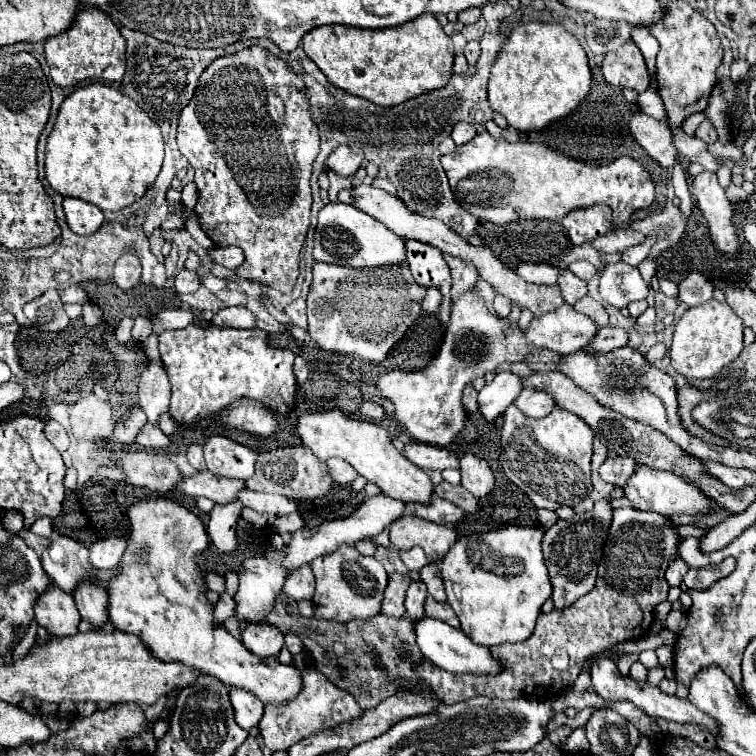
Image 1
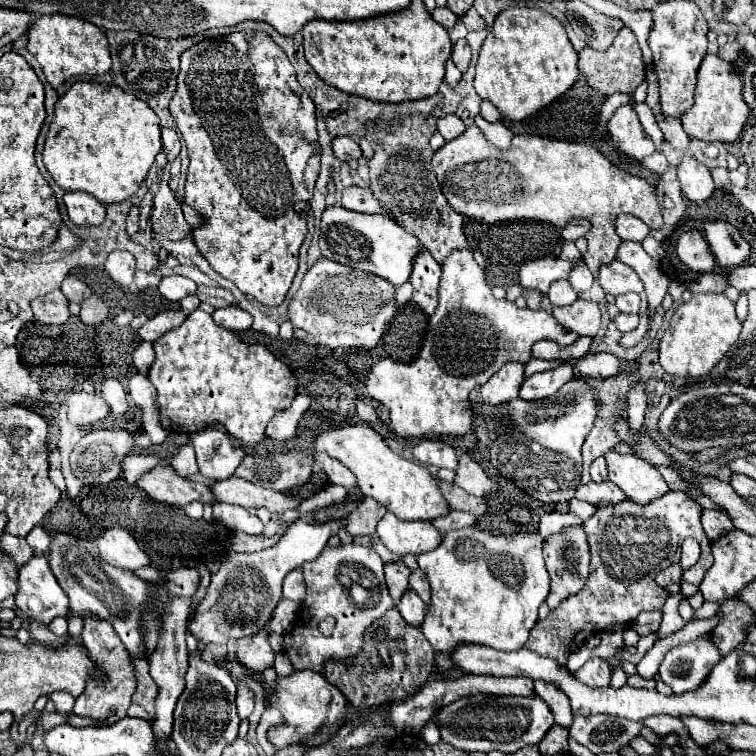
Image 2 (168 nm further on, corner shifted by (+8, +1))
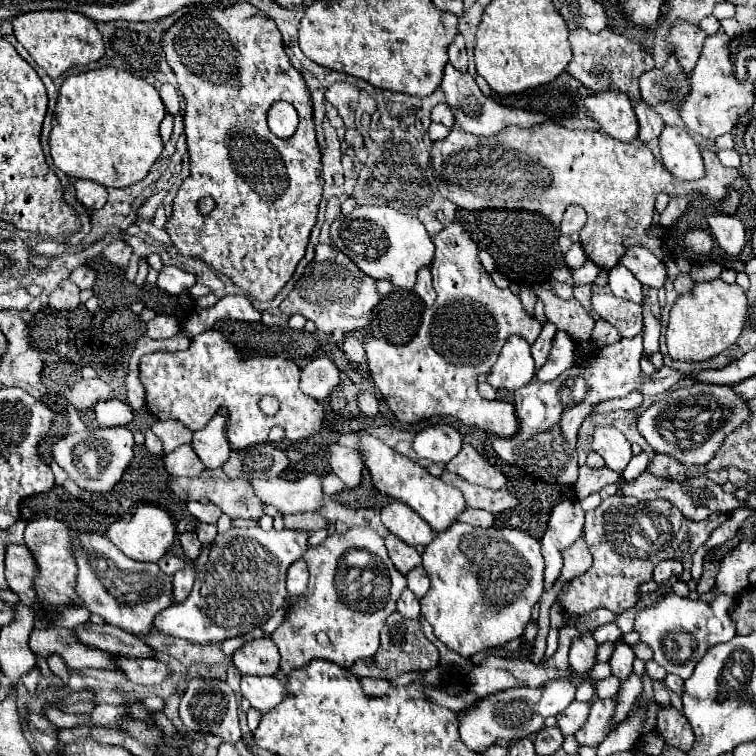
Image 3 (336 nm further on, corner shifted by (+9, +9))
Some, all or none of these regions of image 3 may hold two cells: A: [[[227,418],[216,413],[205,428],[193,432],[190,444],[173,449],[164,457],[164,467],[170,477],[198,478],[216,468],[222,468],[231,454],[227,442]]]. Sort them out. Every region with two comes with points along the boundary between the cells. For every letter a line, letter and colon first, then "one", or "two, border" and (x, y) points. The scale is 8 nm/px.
A: two, border (190, 444), (198, 459), (208, 470)

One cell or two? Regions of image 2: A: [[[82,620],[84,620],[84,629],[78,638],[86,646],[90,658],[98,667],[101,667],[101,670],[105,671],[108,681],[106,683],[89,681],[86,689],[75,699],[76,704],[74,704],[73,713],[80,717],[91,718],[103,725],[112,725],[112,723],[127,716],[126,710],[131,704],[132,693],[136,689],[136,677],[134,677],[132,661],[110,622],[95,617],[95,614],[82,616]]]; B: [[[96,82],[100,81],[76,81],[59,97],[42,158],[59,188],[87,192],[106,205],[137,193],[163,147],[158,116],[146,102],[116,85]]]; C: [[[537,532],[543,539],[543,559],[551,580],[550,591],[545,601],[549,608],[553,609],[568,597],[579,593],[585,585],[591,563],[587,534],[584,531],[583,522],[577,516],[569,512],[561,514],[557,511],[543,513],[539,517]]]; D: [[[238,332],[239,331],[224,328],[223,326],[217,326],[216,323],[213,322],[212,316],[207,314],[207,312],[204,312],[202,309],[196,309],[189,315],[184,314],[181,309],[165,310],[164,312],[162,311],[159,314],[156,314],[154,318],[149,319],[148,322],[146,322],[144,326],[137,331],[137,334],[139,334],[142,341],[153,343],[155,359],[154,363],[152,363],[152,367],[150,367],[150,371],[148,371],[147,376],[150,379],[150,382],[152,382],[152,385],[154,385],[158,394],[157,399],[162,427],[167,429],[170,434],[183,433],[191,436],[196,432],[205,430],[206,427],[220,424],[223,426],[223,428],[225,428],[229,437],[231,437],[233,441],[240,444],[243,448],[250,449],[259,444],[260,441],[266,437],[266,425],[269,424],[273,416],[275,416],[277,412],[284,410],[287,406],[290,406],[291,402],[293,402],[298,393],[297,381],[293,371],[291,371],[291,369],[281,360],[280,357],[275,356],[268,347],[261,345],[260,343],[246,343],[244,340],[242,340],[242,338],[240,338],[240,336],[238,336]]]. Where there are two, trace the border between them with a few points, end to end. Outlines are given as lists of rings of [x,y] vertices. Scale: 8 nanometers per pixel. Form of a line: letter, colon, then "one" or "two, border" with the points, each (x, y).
A: one
B: one
C: two, border (582, 525), (563, 527), (543, 539)
D: two, border (187, 315), (181, 323), (159, 335), (153, 343)

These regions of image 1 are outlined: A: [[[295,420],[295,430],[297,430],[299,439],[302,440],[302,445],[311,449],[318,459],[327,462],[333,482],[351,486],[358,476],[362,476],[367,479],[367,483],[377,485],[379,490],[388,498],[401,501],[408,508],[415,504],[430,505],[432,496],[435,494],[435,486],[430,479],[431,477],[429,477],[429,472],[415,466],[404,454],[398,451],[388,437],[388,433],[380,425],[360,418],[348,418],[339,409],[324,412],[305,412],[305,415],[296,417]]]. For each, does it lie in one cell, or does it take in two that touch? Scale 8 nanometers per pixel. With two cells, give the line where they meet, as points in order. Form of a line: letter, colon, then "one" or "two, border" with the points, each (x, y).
A: two, border (327, 462), (332, 457), (341, 458), (358, 475)

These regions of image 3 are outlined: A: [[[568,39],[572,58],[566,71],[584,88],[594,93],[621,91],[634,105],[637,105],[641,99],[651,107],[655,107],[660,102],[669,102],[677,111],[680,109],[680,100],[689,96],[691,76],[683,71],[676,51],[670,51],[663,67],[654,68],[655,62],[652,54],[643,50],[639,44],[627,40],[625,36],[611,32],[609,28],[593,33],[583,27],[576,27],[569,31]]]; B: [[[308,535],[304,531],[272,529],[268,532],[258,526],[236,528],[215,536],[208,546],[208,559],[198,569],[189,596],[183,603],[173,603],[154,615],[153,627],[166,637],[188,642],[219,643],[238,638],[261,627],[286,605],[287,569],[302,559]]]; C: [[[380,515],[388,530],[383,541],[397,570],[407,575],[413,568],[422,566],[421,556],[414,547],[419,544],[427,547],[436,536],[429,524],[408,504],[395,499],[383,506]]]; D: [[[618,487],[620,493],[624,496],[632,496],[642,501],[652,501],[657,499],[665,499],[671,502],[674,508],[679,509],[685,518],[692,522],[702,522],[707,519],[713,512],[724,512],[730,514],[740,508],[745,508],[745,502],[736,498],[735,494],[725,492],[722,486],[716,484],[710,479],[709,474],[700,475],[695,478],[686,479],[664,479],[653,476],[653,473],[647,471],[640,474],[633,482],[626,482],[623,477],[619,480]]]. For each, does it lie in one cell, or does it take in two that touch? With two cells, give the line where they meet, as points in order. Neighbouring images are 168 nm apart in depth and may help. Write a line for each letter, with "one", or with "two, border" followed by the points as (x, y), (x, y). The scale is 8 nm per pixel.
A: two, border (654, 68), (645, 71), (639, 77), (639, 94), (641, 98)
B: one
C: two, border (388, 533), (396, 535), (413, 547)
D: one

